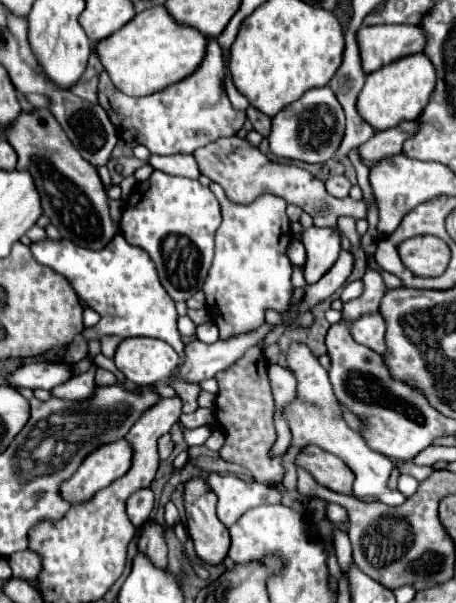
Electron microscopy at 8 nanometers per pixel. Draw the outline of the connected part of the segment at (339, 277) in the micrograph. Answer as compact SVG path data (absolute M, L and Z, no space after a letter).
M342 250L340 256L338 256L338 260L336 260L336 264L316 284L308 286L304 300L298 304L298 312L306 312L310 306L314 306L320 300L332 296L348 280L348 276L352 272L352 266L354 266L352 252Z

